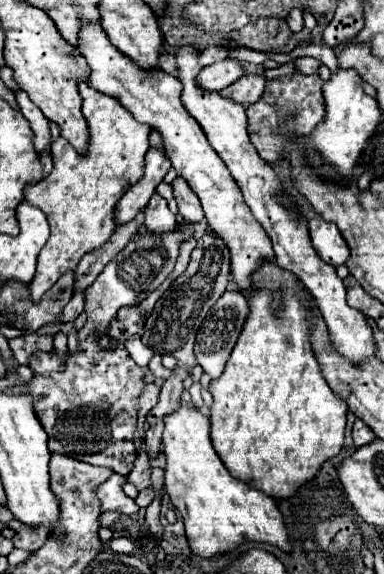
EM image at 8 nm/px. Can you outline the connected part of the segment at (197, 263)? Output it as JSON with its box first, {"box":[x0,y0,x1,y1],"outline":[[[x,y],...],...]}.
{"box":[143,235,231,457],"outline":[[[203,235],[197,241],[195,251],[191,253],[189,267],[181,277],[171,283],[171,287],[163,293],[163,297],[155,303],[147,323],[145,323],[145,333],[143,333],[143,343],[151,347],[159,355],[173,355],[177,359],[177,367],[173,369],[173,375],[163,383],[161,387],[161,397],[159,403],[149,411],[147,421],[151,429],[147,431],[147,453],[149,457],[155,457],[159,453],[161,445],[161,433],[163,433],[163,417],[175,413],[179,409],[179,399],[183,391],[183,381],[189,375],[189,369],[197,365],[195,355],[193,355],[193,345],[195,345],[195,335],[207,315],[207,311],[215,305],[215,301],[227,291],[229,283],[229,271],[231,271],[231,261],[229,261],[229,251],[217,235]]]}

